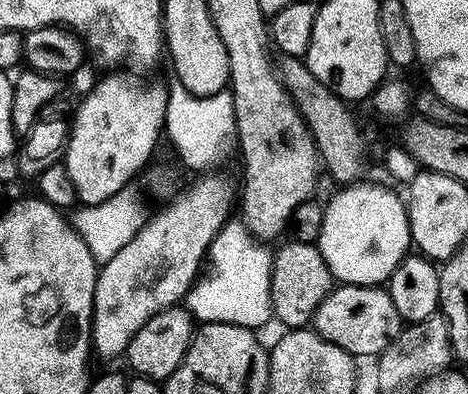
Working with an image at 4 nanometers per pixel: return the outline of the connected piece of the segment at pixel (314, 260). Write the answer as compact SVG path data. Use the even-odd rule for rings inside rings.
M293 240L281 249L273 252L273 269L271 270L271 306L273 316L281 319L286 329L304 328L312 325L315 310L319 302L333 291L335 281L333 272L327 266L320 248L316 243L305 240Z

